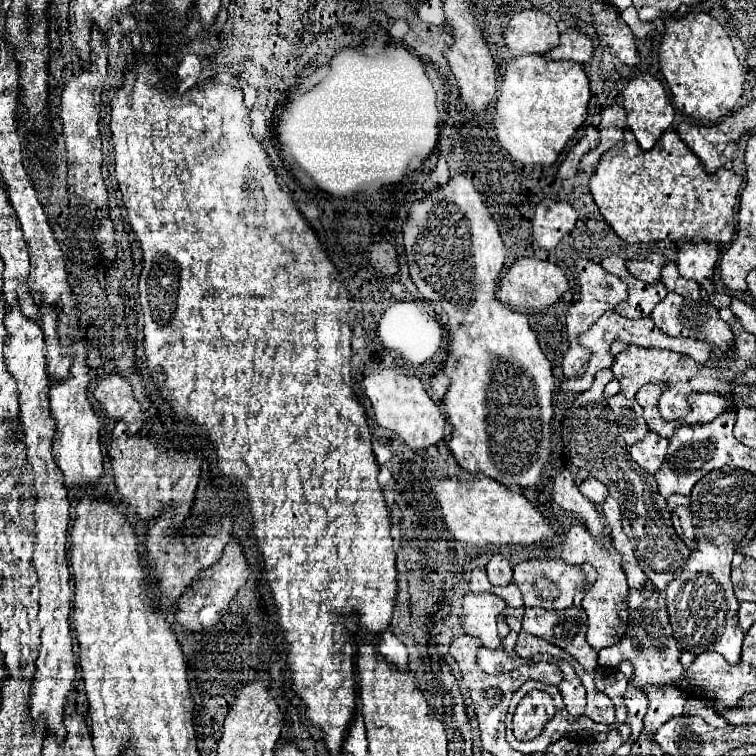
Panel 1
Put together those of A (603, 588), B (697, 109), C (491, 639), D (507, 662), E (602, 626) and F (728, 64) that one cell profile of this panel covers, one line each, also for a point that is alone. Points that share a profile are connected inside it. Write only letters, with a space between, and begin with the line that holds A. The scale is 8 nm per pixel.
A E
B F
C
D

